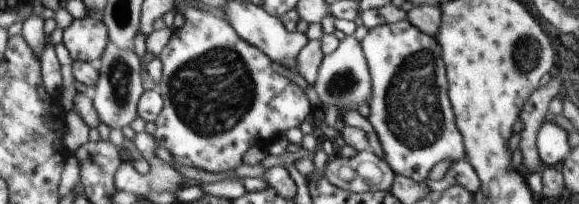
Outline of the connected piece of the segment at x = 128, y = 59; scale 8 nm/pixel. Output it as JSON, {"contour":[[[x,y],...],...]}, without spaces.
{"contour":[[[108,41],[102,57],[97,62],[100,77],[95,85],[94,109],[98,111],[98,117],[104,125],[110,129],[124,129],[136,119],[138,99],[142,97],[143,87],[141,58],[133,49],[118,49],[114,43]]]}

